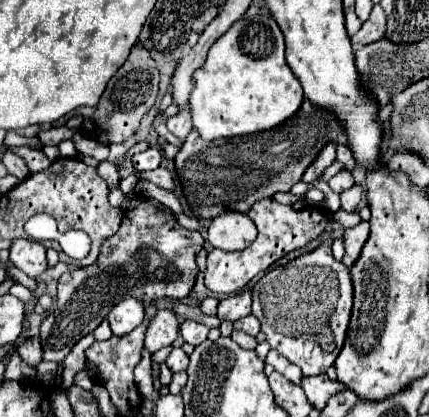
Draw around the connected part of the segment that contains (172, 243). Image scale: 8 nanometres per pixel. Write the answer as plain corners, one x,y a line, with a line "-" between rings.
141,200
133,210
125,210
119,232
105,238
99,258
85,268
87,276
59,278
57,308
53,308
41,324
43,360
61,364
73,344
93,332
101,320
105,320
105,314
121,302
121,298
133,296
145,302
157,298
187,298
199,272
195,256
203,244
203,236
181,228
175,214
167,206
159,208

